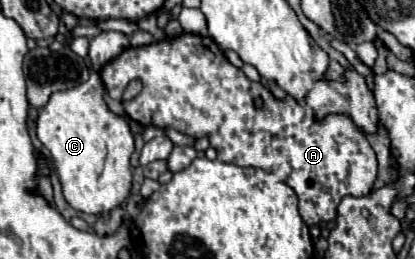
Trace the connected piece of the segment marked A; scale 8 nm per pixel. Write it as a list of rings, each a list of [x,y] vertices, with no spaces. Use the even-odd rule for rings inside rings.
[[[181,34],[177,38],[167,38],[163,42],[157,42],[157,44],[149,44],[149,46],[143,46],[143,48],[127,48],[125,52],[121,52],[121,56],[117,56],[115,60],[111,60],[105,68],[101,68],[101,80],[107,88],[107,92],[111,94],[111,98],[115,100],[121,100],[121,94],[125,90],[125,86],[131,82],[131,80],[141,80],[143,84],[143,90],[137,98],[129,100],[129,102],[123,102],[125,106],[125,112],[131,120],[143,124],[143,126],[157,126],[157,128],[175,128],[191,138],[209,138],[211,146],[217,150],[217,158],[221,162],[231,162],[231,164],[237,164],[237,166],[253,166],[253,168],[261,168],[261,170],[267,170],[267,172],[273,172],[281,182],[285,182],[287,186],[291,186],[299,198],[299,212],[301,212],[301,218],[305,220],[305,224],[319,224],[321,220],[329,222],[337,216],[337,206],[341,202],[341,198],[345,196],[367,196],[373,188],[373,182],[375,182],[375,174],[377,174],[377,160],[375,160],[375,152],[373,148],[369,146],[365,134],[361,134],[355,124],[347,118],[347,116],[327,116],[323,122],[317,122],[313,120],[313,114],[309,112],[309,108],[305,106],[299,106],[291,96],[287,96],[285,100],[277,100],[269,90],[265,90],[259,82],[251,82],[243,70],[235,68],[223,54],[223,50],[209,38],[209,36],[197,36],[197,34]],[[255,98],[261,98],[263,100],[263,106],[255,106]]]

